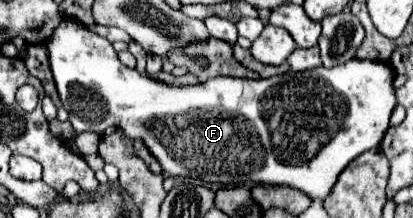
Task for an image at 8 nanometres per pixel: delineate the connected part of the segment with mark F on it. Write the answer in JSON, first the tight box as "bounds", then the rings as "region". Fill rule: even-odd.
{"bounds":[44,19,396,199],"region":[[[62,19],[44,45],[48,49],[60,101],[70,113],[70,123],[76,131],[74,135],[82,131],[102,135],[106,127],[116,125],[128,137],[142,139],[150,153],[160,161],[164,173],[172,177],[196,177],[224,185],[240,185],[248,181],[288,185],[304,191],[312,199],[324,199],[340,171],[352,159],[380,145],[396,107],[394,69],[384,61],[352,59],[330,69],[316,67],[300,73],[288,71],[284,75],[256,81],[216,77],[208,79],[204,85],[170,87],[138,75],[136,69],[124,67],[112,43],[92,33],[76,19]]]}

